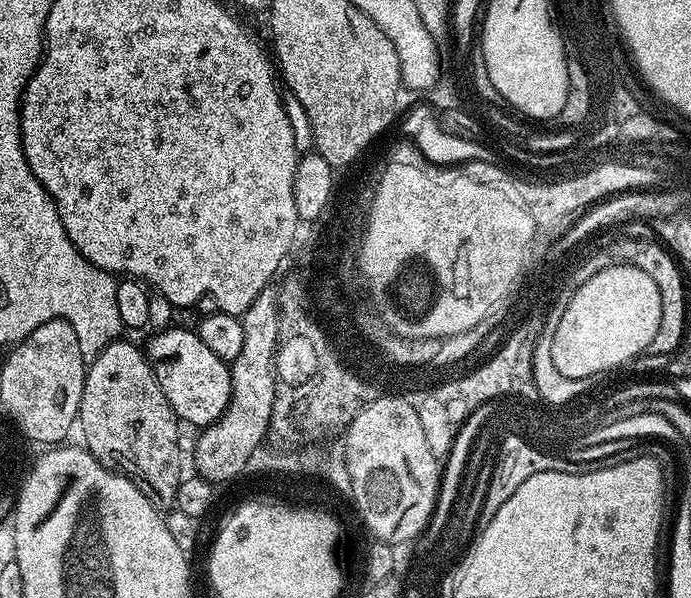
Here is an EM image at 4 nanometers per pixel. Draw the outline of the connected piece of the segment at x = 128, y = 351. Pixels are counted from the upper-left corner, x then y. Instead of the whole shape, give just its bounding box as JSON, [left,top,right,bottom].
[78,338,180,510]

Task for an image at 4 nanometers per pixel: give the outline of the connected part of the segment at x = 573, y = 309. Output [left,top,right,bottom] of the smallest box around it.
[553,264,662,380]

